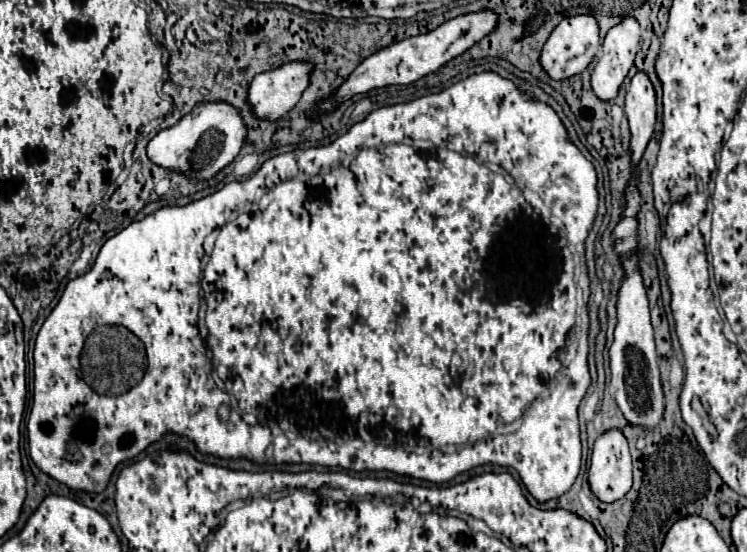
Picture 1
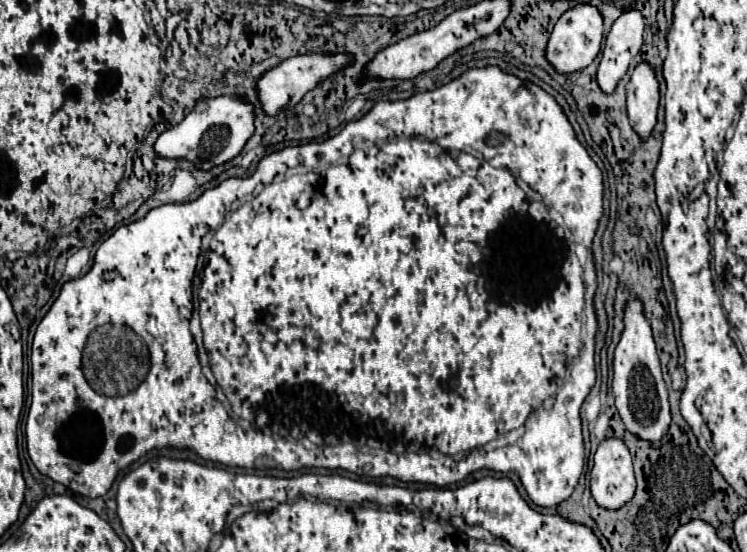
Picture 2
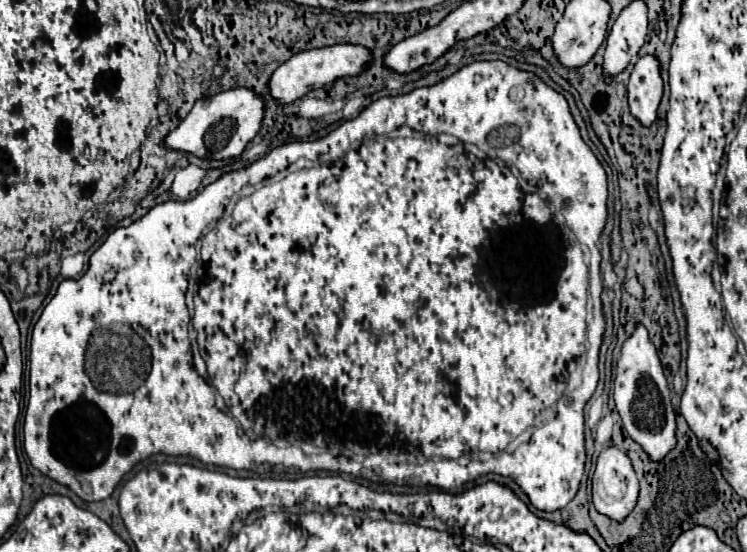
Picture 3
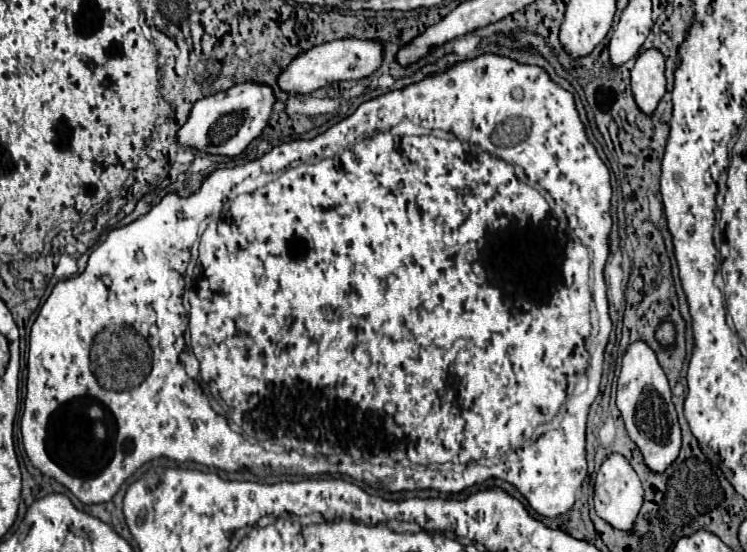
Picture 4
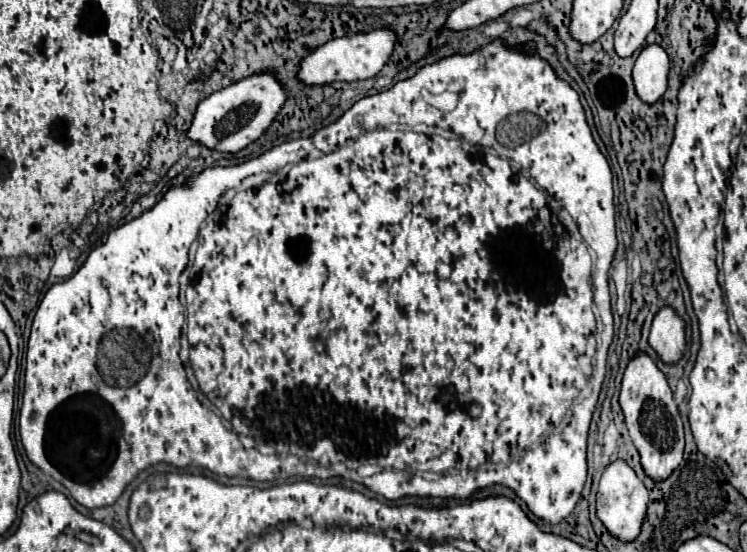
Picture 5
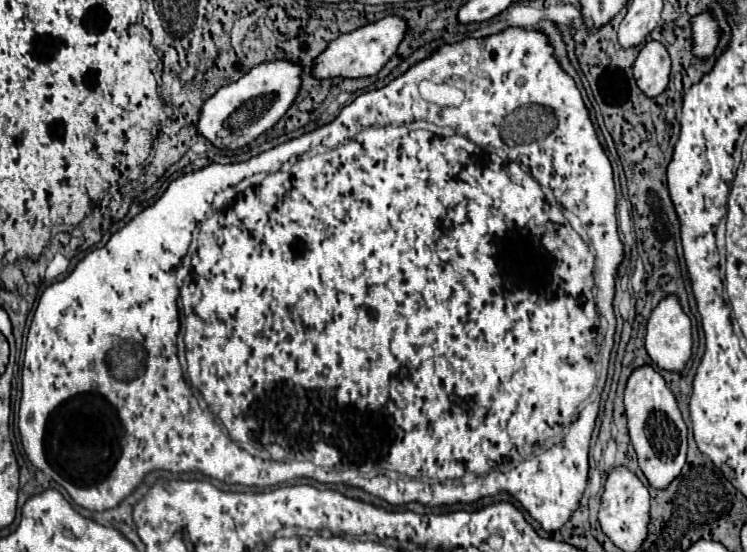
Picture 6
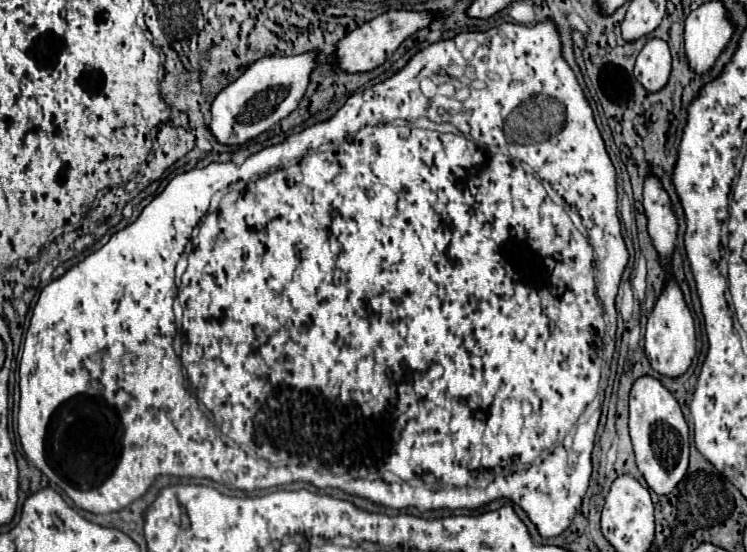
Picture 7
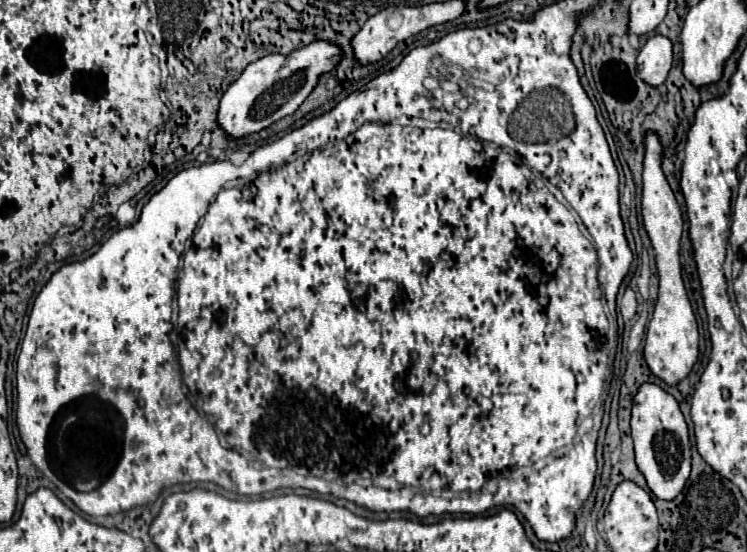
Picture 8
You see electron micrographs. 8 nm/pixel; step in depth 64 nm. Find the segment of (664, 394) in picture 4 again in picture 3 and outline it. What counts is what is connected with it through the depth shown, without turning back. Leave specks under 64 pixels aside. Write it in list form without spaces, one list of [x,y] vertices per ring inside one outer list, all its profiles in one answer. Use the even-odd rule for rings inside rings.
[[[636,324],[630,338],[622,344],[614,378],[614,402],[630,438],[638,442],[652,460],[662,460],[672,450],[672,444],[676,444],[676,414],[670,404],[670,390],[658,350],[650,342],[644,324]]]

